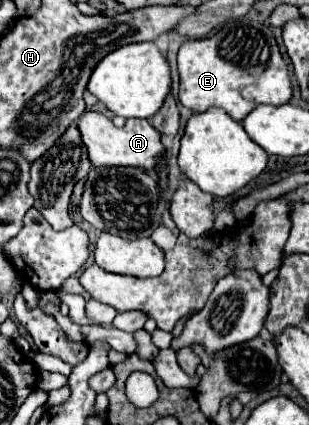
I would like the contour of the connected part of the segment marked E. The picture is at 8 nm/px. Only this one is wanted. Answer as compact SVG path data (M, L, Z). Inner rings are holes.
M230 21L226 27L206 39L184 41L178 51L180 91L178 99L194 113L208 107L224 109L232 119L242 121L256 105L282 105L292 97L288 67L278 51L268 25L250 21Z

